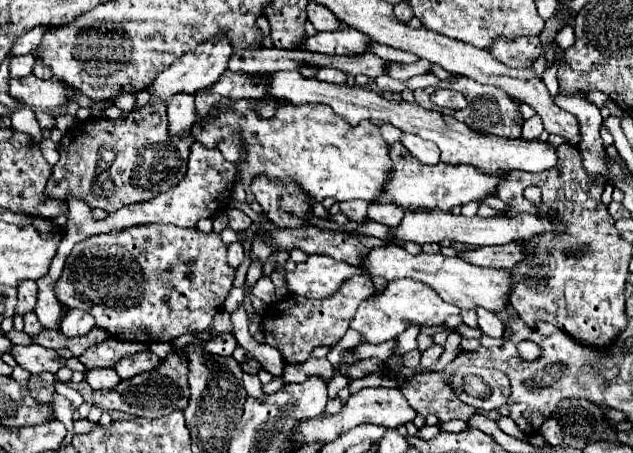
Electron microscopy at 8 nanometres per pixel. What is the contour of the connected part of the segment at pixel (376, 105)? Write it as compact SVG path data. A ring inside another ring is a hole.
M277 71L265 77L269 81L269 95L285 97L295 105L329 105L339 117L343 117L351 125L359 125L361 121L373 121L373 123L393 123L395 127L413 133L421 139L429 139L439 145L441 149L441 161L451 165L473 165L481 171L529 171L529 173L541 173L549 171L557 165L557 151L553 145L543 141L525 141L525 139L495 139L493 135L483 135L473 129L469 129L465 123L459 123L455 117L441 115L437 111L427 111L419 107L417 103L407 101L387 101L379 93L371 91L369 87L359 85L335 85L335 83L323 83L317 79L303 79L299 71Z

